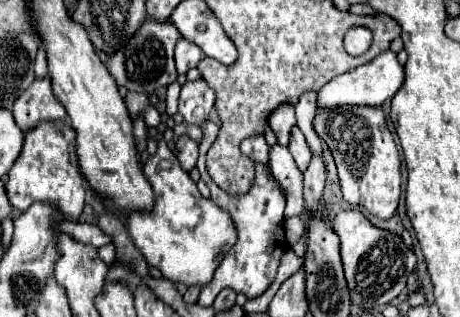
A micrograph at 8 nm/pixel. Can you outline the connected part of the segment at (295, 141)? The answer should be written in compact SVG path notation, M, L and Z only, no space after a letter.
M293 127L293 131L291 131L289 151L291 151L297 167L301 171L305 171L307 165L309 165L309 159L311 159L311 149L309 149L309 145L307 145L307 141L305 141L305 137L303 137L303 133L301 133L299 127Z

